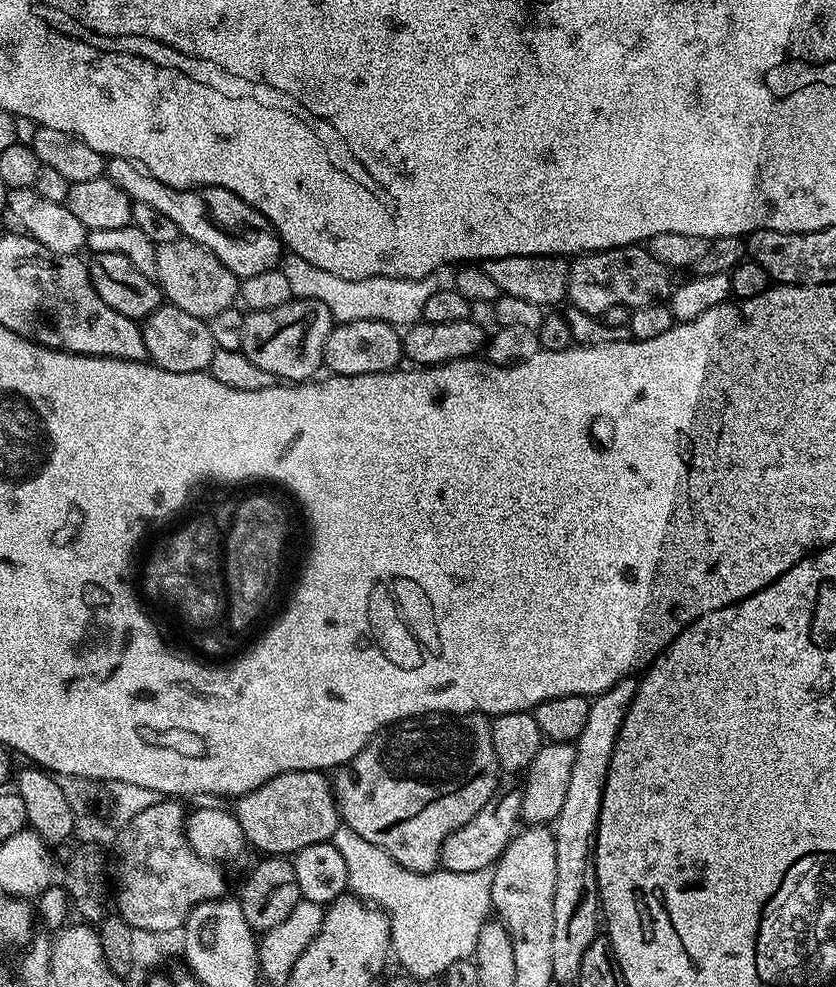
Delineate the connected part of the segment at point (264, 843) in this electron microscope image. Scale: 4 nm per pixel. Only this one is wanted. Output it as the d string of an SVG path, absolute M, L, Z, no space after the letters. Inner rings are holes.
M320 770L278 774L258 790L239 797L234 813L247 843L261 848L264 854L295 854L306 846L331 841L341 827L342 817L333 781L324 776Z

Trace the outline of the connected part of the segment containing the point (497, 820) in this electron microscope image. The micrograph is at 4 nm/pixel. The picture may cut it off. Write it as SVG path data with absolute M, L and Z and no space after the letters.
M501 783L492 800L486 802L486 806L482 806L482 810L478 810L478 814L474 814L474 818L466 822L466 826L454 830L454 834L450 834L446 842L442 842L439 867L443 871L458 874L470 874L470 870L492 868L506 850L508 843L517 835L516 823L521 823L522 820L520 811L523 797L524 789L519 783Z

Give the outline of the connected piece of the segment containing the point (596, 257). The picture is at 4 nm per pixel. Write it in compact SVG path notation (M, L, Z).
M644 246L608 248L604 252L581 254L571 261L568 269L567 299L571 307L591 316L600 316L611 308L631 310L647 304L659 304L670 292L668 276L669 269L650 255Z

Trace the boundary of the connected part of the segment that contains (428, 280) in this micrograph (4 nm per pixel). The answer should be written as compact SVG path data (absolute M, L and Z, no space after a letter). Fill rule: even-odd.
M291 254L285 255L278 267L286 274L295 299L322 302L322 306L330 310L333 321L341 324L359 320L377 320L397 326L411 326L423 317L426 298L430 298L430 294L434 294L442 287L442 280L439 280L439 275L436 274L423 276L417 280L403 280L389 276L347 280L338 278L338 274L329 274L327 270L318 270L318 266L306 262L306 258L298 258Z

